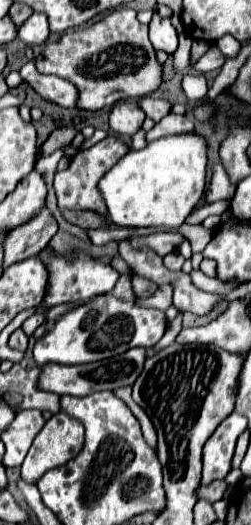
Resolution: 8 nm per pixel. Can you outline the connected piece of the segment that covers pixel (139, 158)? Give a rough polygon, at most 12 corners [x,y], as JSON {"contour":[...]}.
{"contour":[[206,137],[130,149],[98,183],[112,223],[178,229]]}

